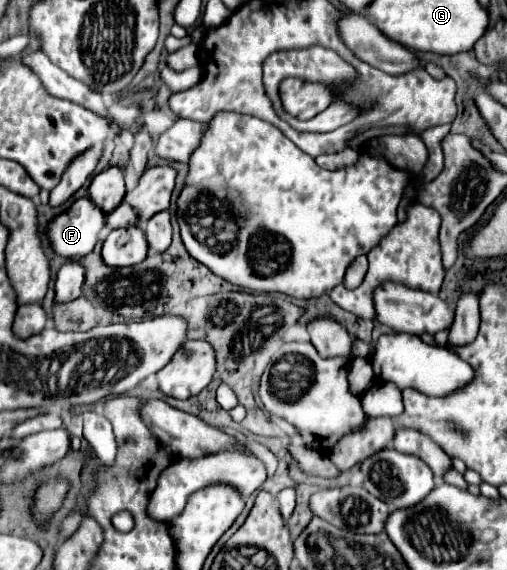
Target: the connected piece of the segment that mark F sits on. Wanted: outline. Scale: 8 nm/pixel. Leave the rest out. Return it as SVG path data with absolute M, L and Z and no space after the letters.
M76 199L64 213L50 219L46 237L56 255L78 261L96 245L98 231L104 227L104 213L88 199Z

